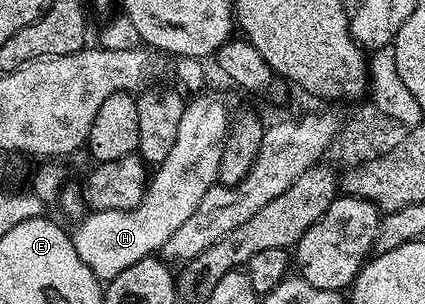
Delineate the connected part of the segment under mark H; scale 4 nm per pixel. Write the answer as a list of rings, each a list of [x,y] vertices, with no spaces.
[[[197,93],[186,102],[183,109],[183,117],[179,121],[179,130],[175,133],[175,145],[171,145],[171,153],[162,163],[156,164],[154,173],[148,180],[145,195],[139,205],[130,211],[95,211],[86,214],[77,224],[77,228],[72,228],[73,244],[75,253],[79,253],[83,265],[95,273],[95,277],[102,281],[114,279],[123,269],[131,269],[135,261],[143,261],[150,258],[154,253],[160,252],[165,243],[199,209],[199,201],[217,182],[217,170],[221,160],[221,148],[225,146],[225,136],[229,134],[229,124],[231,114],[225,108],[225,103],[217,95],[205,95],[206,93]]]

